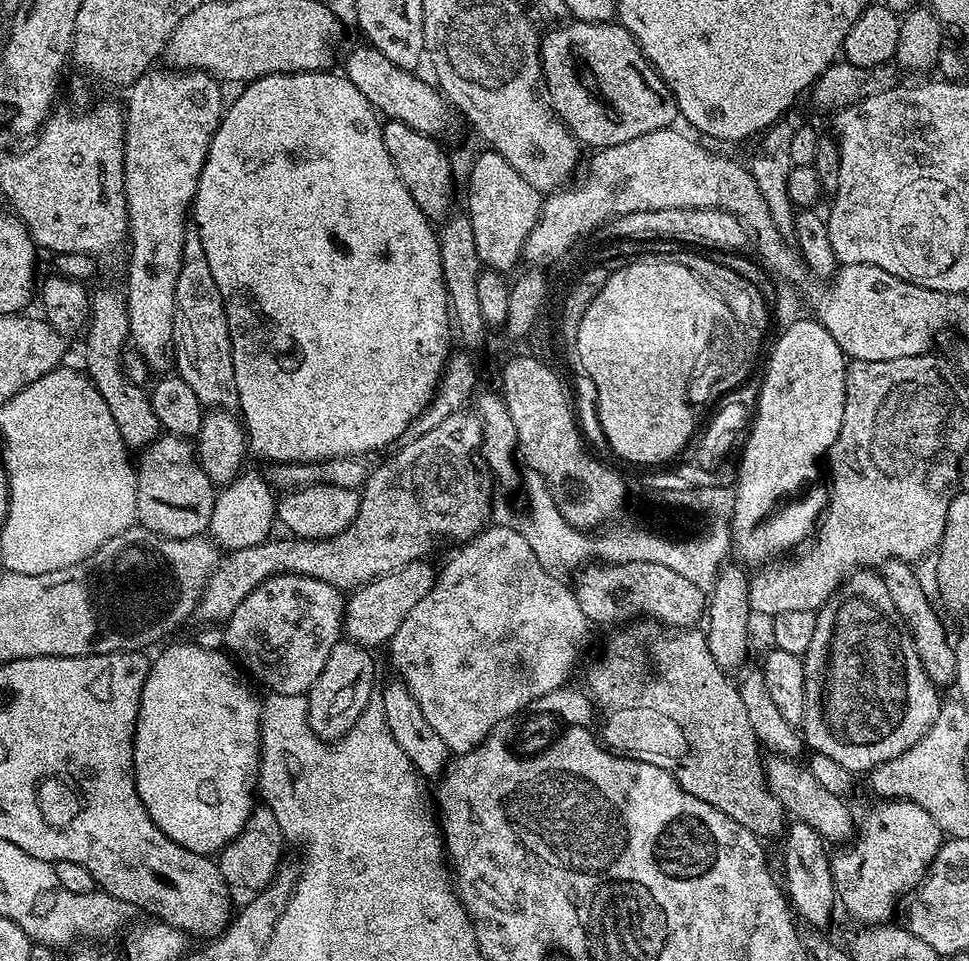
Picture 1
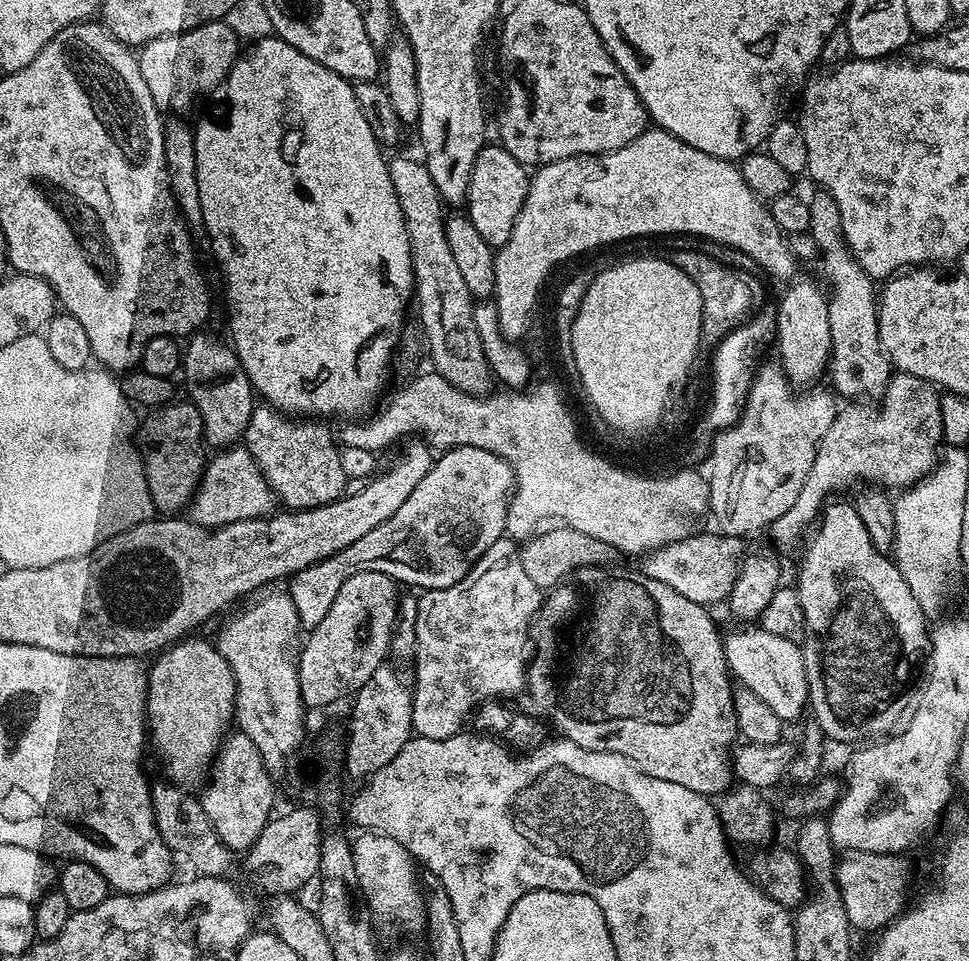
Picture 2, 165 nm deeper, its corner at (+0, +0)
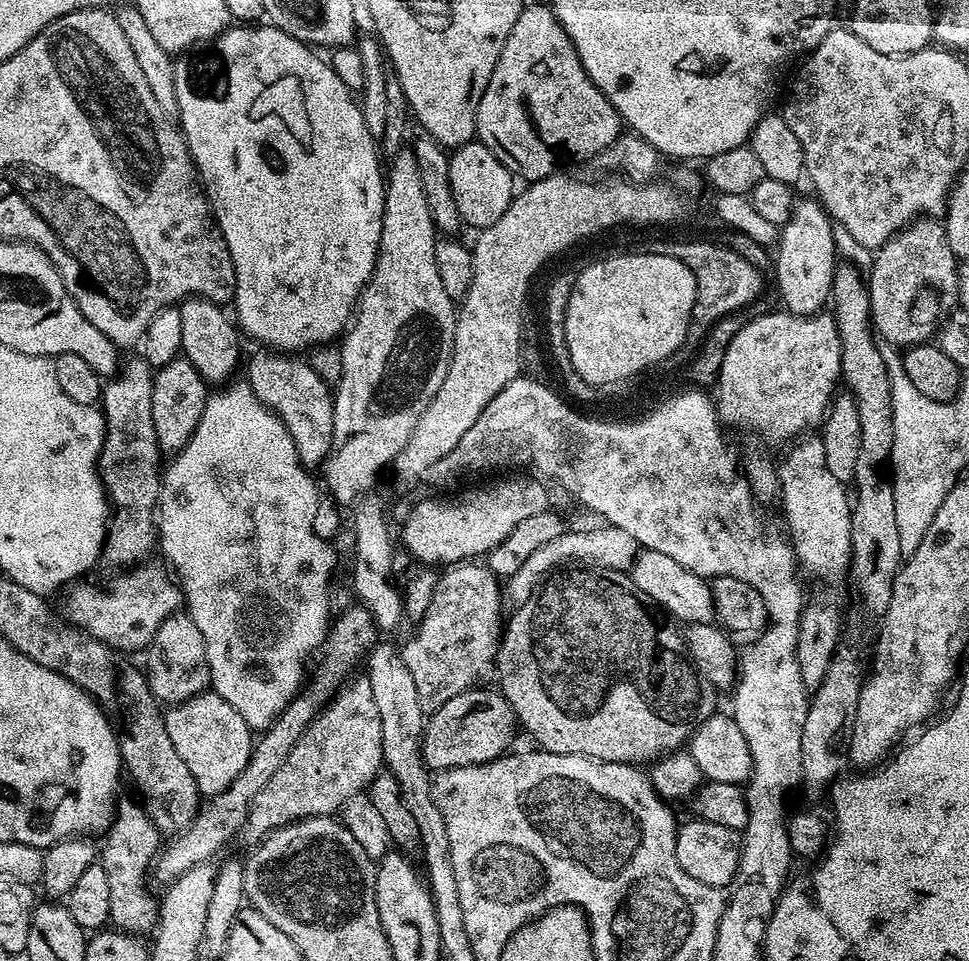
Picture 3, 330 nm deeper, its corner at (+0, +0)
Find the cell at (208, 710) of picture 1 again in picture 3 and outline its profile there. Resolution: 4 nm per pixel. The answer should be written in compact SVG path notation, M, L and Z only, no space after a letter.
M187 611L177 612L175 616L166 618L162 626L158 626L158 634L154 634L152 643L146 649L146 655L148 655L148 668L146 667L148 685L157 700L165 705L180 704L209 687L204 635L202 630L198 630L198 626Z

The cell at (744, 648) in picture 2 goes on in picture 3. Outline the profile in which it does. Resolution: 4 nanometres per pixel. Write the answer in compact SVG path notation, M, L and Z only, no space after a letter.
M643 549L636 554L636 561L632 564L630 575L634 586L642 590L655 604L673 621L690 624L711 624L716 615L715 602L712 600L712 585L701 573L686 570L674 562L666 554L658 554L658 550Z

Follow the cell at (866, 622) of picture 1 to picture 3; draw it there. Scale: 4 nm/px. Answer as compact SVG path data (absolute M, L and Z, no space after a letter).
M805 435L793 444L796 445L789 450L788 457L782 462L780 460L778 464L779 499L784 502L784 514L788 518L788 528L792 531L790 543L796 551L799 571L805 577L813 576L816 580L825 580L826 583L832 584L843 576L845 579L850 568L853 501L846 485L838 478L834 478L830 466L826 466L826 446L821 442L819 435Z

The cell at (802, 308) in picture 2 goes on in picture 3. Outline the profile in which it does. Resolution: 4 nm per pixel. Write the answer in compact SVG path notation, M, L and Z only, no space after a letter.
M797 199L792 205L790 218L779 229L779 241L774 248L774 284L779 288L779 299L783 307L794 316L814 316L829 303L832 283L838 267L836 260L836 236L832 233L834 221L820 200Z

